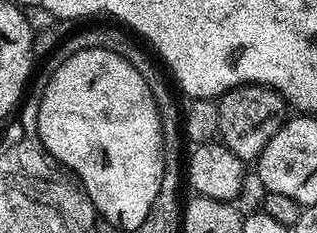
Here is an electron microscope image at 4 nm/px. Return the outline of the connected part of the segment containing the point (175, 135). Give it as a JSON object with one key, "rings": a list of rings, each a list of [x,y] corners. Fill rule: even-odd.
{"rings":[[[99,25],[96,29],[83,29],[80,33],[75,33],[72,37],[65,38],[55,50],[50,50],[51,65],[61,67],[61,63],[65,58],[82,49],[104,48],[113,51],[117,55],[121,55],[126,61],[133,63],[133,67],[137,67],[137,71],[141,71],[141,79],[145,79],[145,83],[149,83],[149,91],[153,91],[153,99],[159,108],[159,118],[161,119],[161,127],[163,128],[163,178],[161,179],[161,191],[157,195],[155,201],[158,205],[163,205],[163,217],[181,217],[181,200],[179,201],[181,157],[179,161],[179,148],[185,145],[184,138],[181,136],[181,109],[180,106],[175,106],[175,97],[171,94],[172,86],[169,84],[164,70],[160,68],[158,64],[155,66],[154,63],[126,37],[128,34],[124,32],[122,28],[119,29],[110,29],[107,25]]]}

